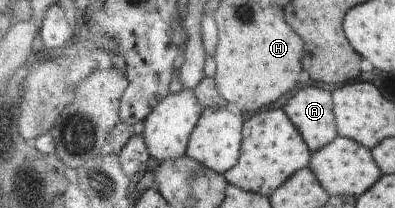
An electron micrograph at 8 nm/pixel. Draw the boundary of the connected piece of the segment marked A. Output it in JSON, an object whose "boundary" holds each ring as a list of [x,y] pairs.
{"boundary":[[[308,86],[287,102],[284,109],[314,153],[326,149],[340,135],[335,95],[330,90]]]}

